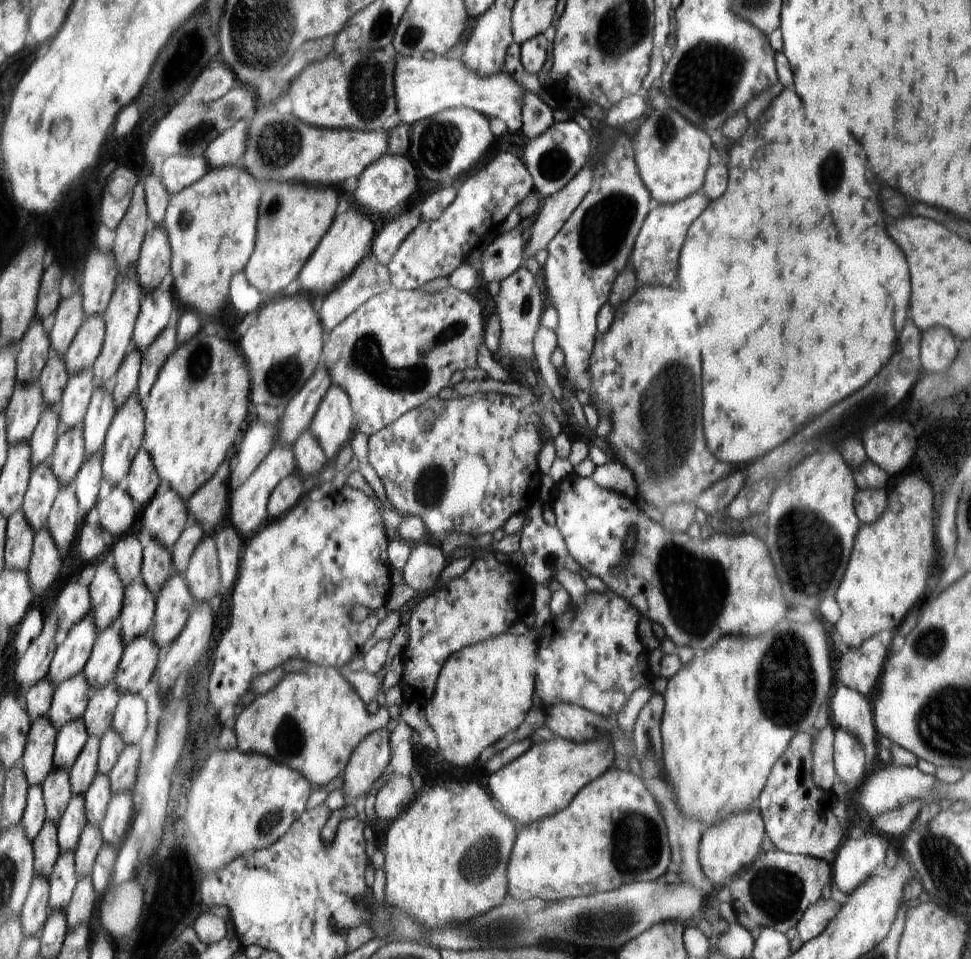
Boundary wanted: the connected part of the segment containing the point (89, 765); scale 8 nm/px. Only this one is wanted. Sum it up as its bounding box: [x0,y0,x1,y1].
[71,735,101,796]

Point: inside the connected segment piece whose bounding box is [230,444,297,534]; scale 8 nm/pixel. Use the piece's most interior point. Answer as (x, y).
(249, 508)

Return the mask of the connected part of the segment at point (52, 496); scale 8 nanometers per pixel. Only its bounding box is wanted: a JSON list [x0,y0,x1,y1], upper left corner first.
[24,465,62,533]

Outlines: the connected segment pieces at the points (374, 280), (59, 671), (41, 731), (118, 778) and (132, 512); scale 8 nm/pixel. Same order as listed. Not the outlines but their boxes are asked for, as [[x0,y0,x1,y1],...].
[[319,258,392,332],[49,609,100,686],[21,717,59,786],[109,745,142,794],[98,485,139,540]]

